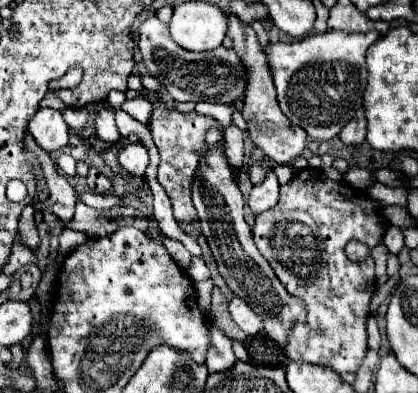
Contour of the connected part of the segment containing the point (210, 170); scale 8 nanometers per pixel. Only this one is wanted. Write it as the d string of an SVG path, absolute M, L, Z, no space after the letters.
M208 151L208 159L204 159L200 171L196 173L192 199L198 211L198 219L202 223L202 233L210 243L212 255L218 263L218 271L224 277L228 289L254 309L268 337L274 339L280 349L284 349L288 345L288 335L294 325L306 323L305 303L294 295L288 295L284 285L276 279L268 261L256 249L252 241L252 231L248 229L244 219L242 193L234 183L232 173L228 171L228 163L220 155L220 151Z

